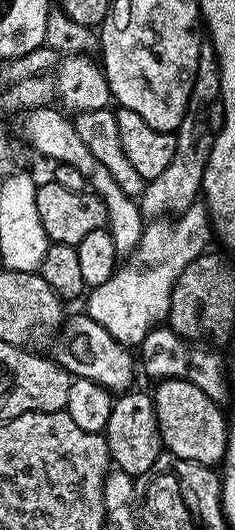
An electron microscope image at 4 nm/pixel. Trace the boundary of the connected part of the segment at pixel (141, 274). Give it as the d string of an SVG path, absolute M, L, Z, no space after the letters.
M194 204L178 216L148 221L137 248L116 265L115 274L105 284L90 287L86 314L97 320L113 340L128 348L138 347L148 331L166 319L177 276L197 256L204 254L210 242L213 242L213 231L206 205Z

